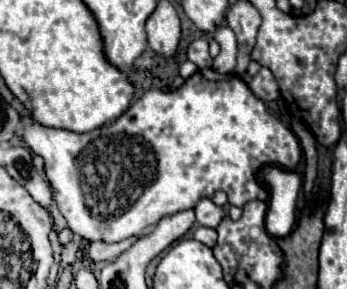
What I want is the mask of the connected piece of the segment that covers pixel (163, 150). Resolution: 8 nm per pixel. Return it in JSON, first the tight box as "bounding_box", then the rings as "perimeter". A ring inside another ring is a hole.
{"bounding_box":[21,69,301,243],"perimeter":[[[199,69],[175,91],[147,91],[117,121],[89,133],[45,127],[33,117],[21,117],[21,123],[23,141],[35,155],[45,159],[45,175],[59,211],[73,233],[87,241],[115,243],[131,235],[143,235],[163,217],[193,209],[201,197],[213,197],[215,191],[225,191],[235,207],[243,207],[253,199],[267,201],[267,189],[259,183],[257,173],[265,165],[295,169],[301,159],[297,137],[267,111],[247,83],[239,75],[221,75],[213,69]]]}

